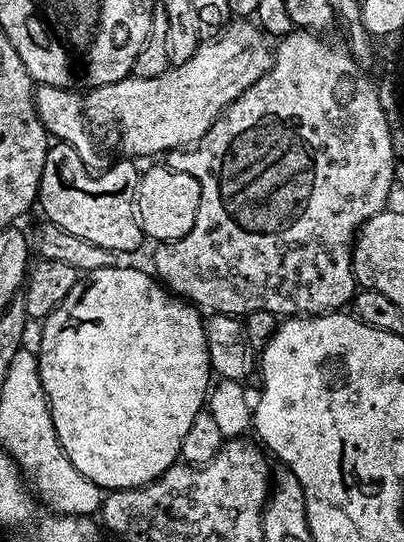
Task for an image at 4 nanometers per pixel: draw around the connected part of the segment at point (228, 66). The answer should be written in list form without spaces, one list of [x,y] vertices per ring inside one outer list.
[[[232,21],[214,36],[212,43],[200,42],[195,56],[185,65],[168,67],[161,77],[145,77],[137,79],[128,77],[119,83],[107,83],[103,87],[96,87],[90,92],[89,98],[100,109],[107,109],[117,113],[117,119],[123,130],[121,146],[131,155],[151,155],[154,151],[170,153],[176,149],[183,149],[187,143],[187,106],[212,107],[212,112],[218,113],[234,101],[238,95],[245,93],[271,67],[273,58],[272,48],[267,48],[268,40],[264,32],[251,21]]]

